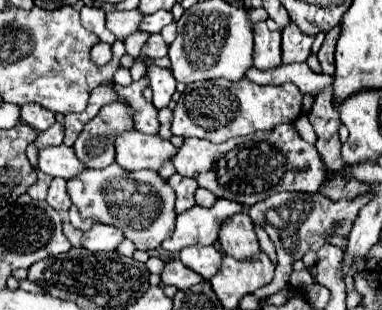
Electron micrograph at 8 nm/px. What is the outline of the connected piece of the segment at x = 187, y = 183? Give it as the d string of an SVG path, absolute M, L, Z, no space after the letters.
M174 174L168 184L176 190L176 214L182 214L186 210L190 210L196 202L194 202L194 192L198 188L198 182L194 182L192 178Z

